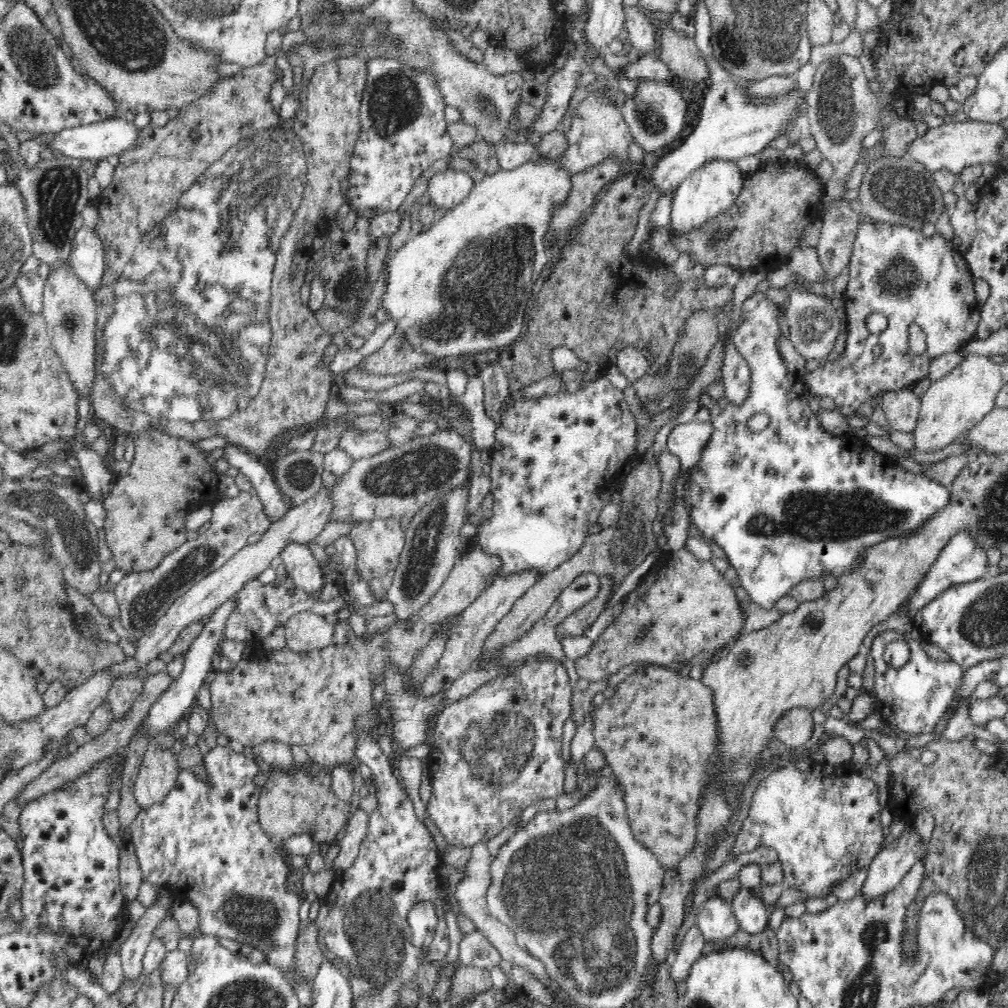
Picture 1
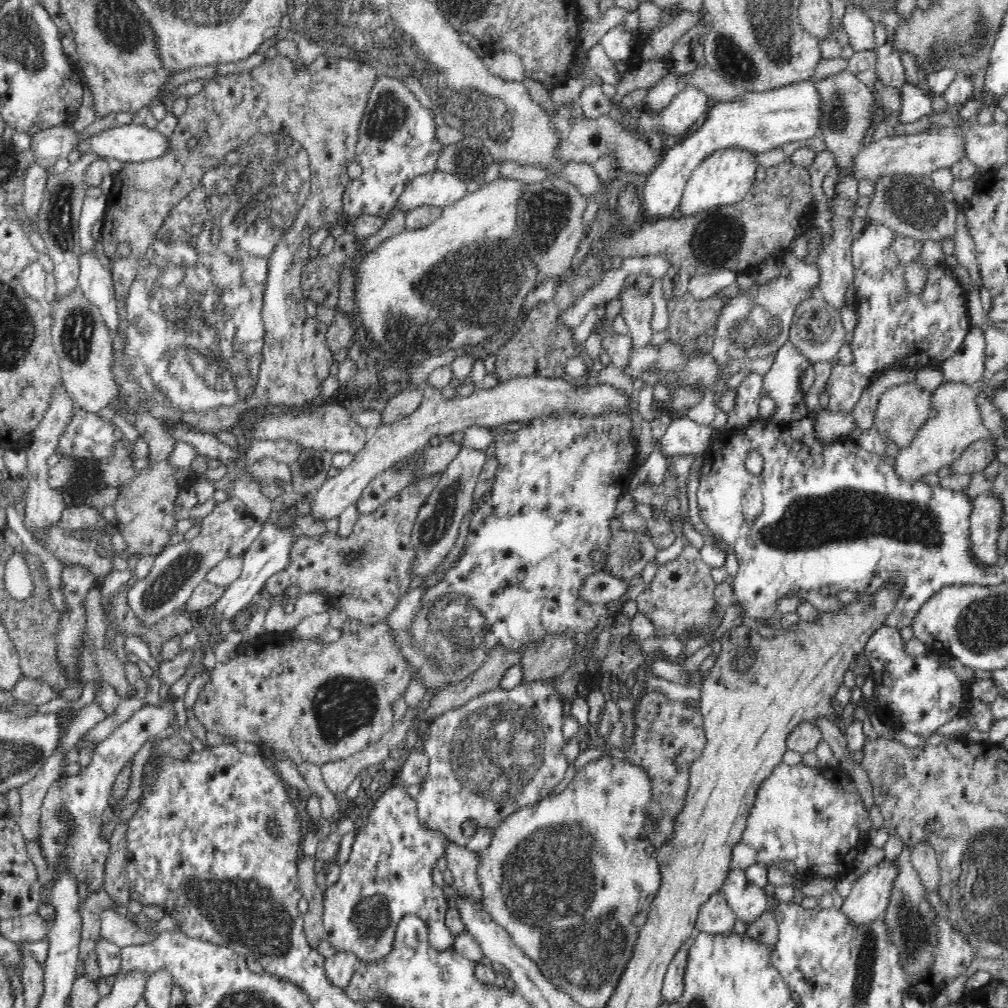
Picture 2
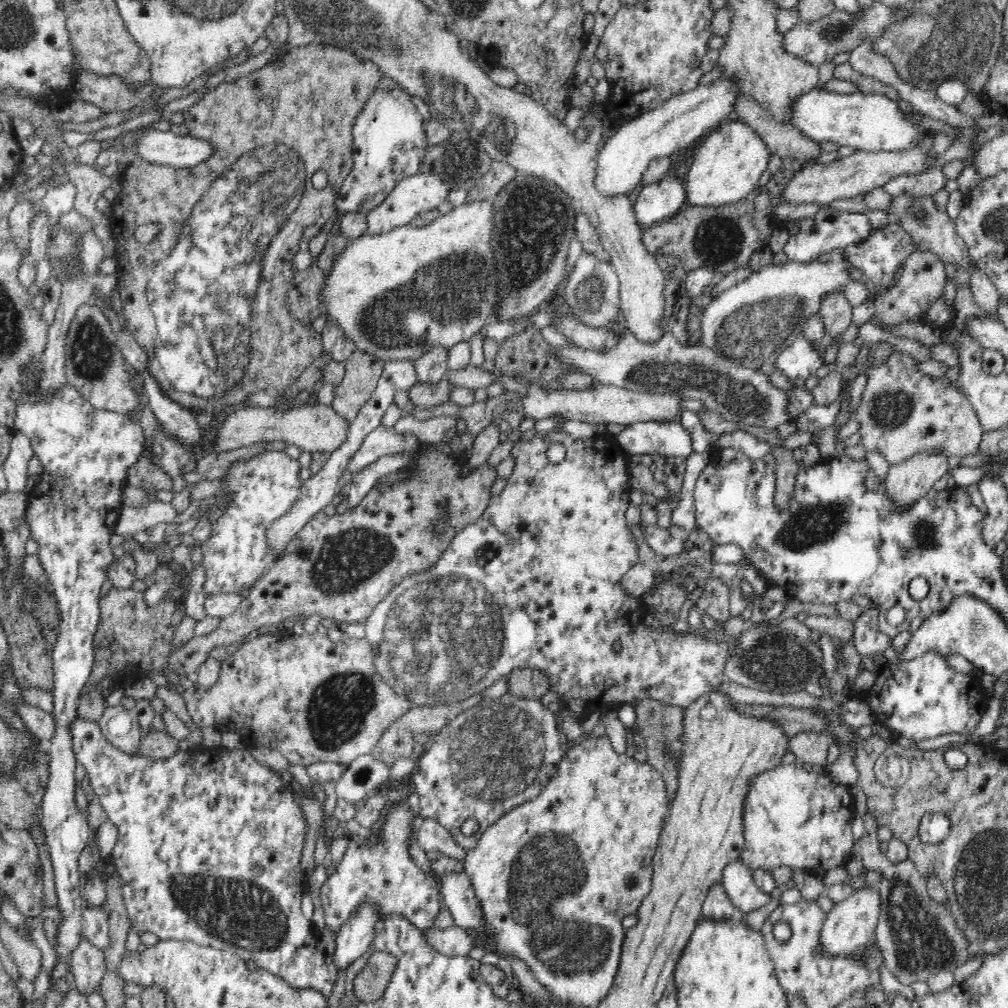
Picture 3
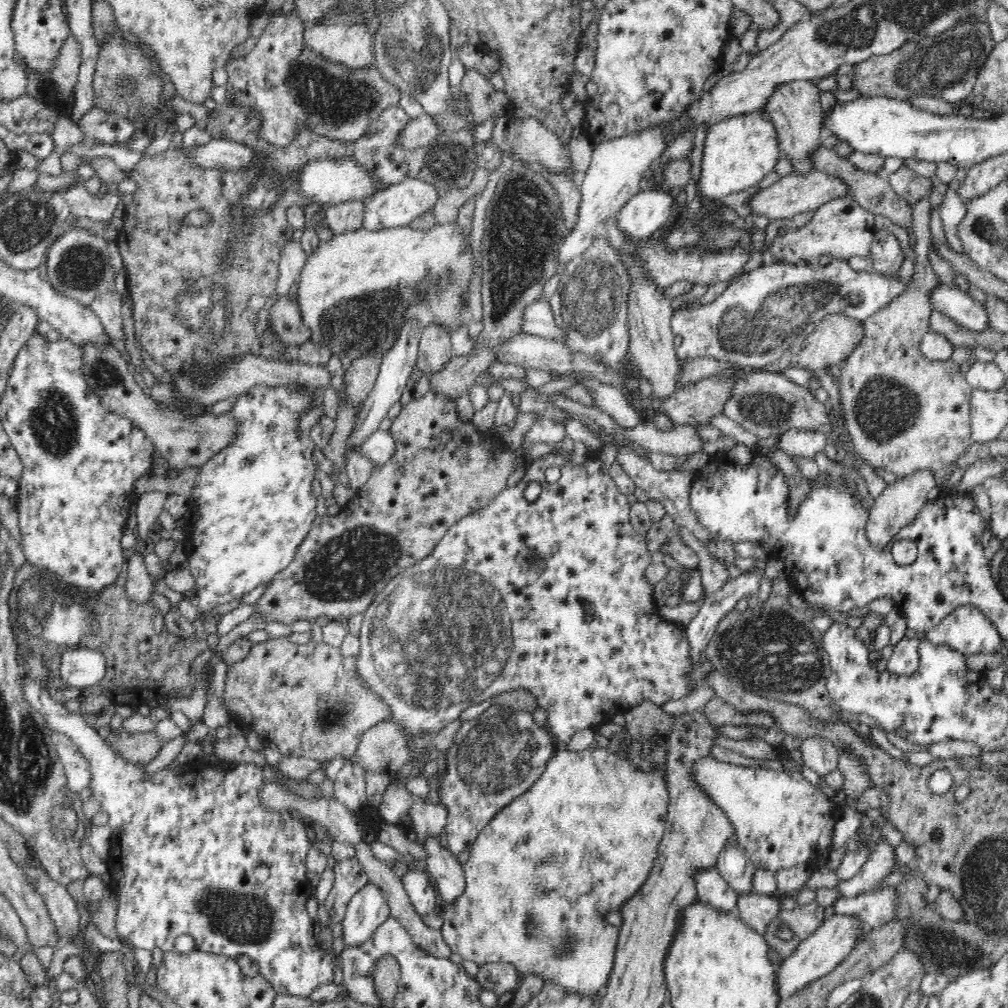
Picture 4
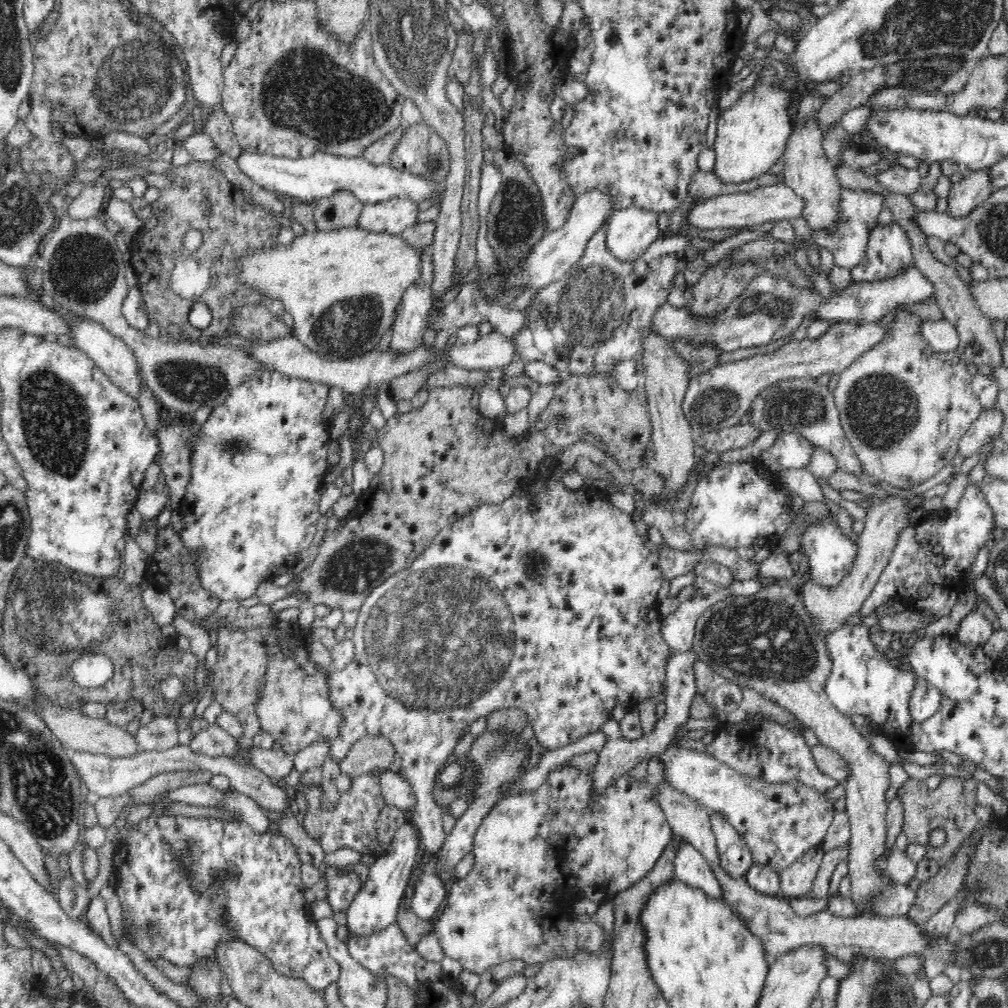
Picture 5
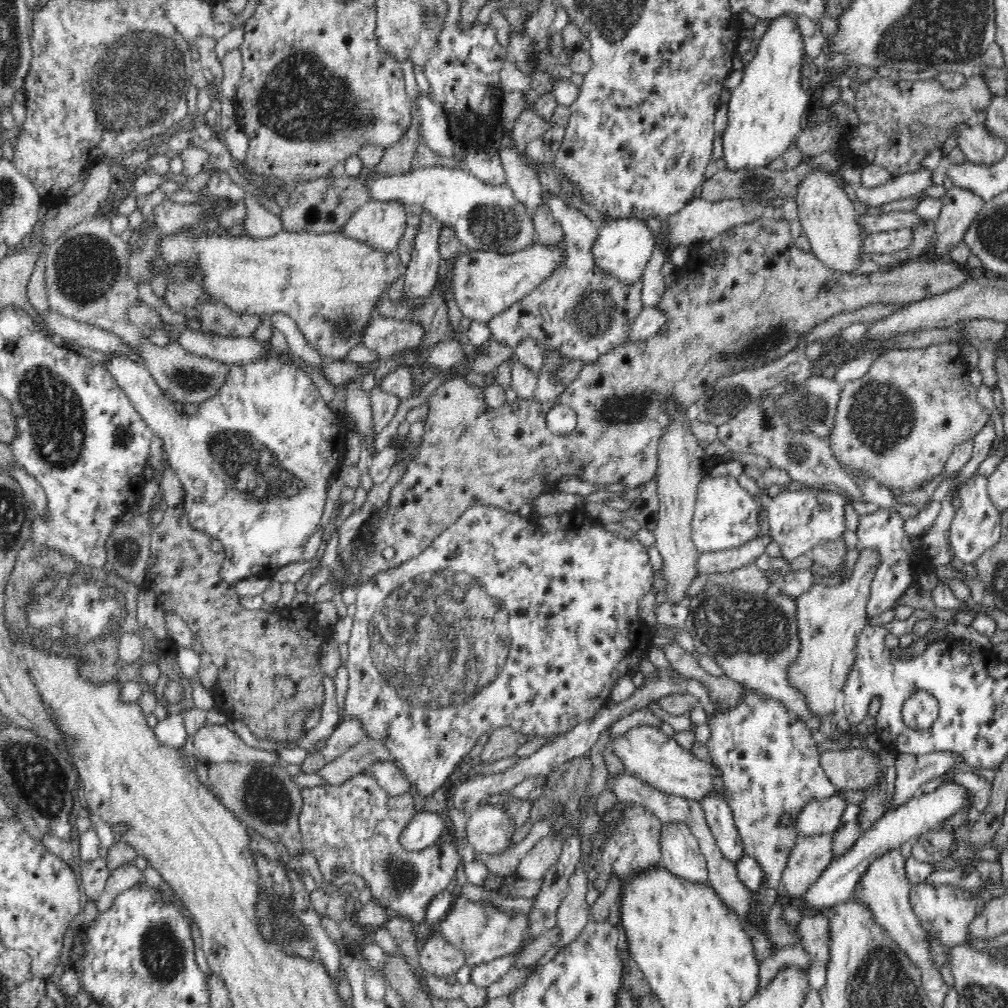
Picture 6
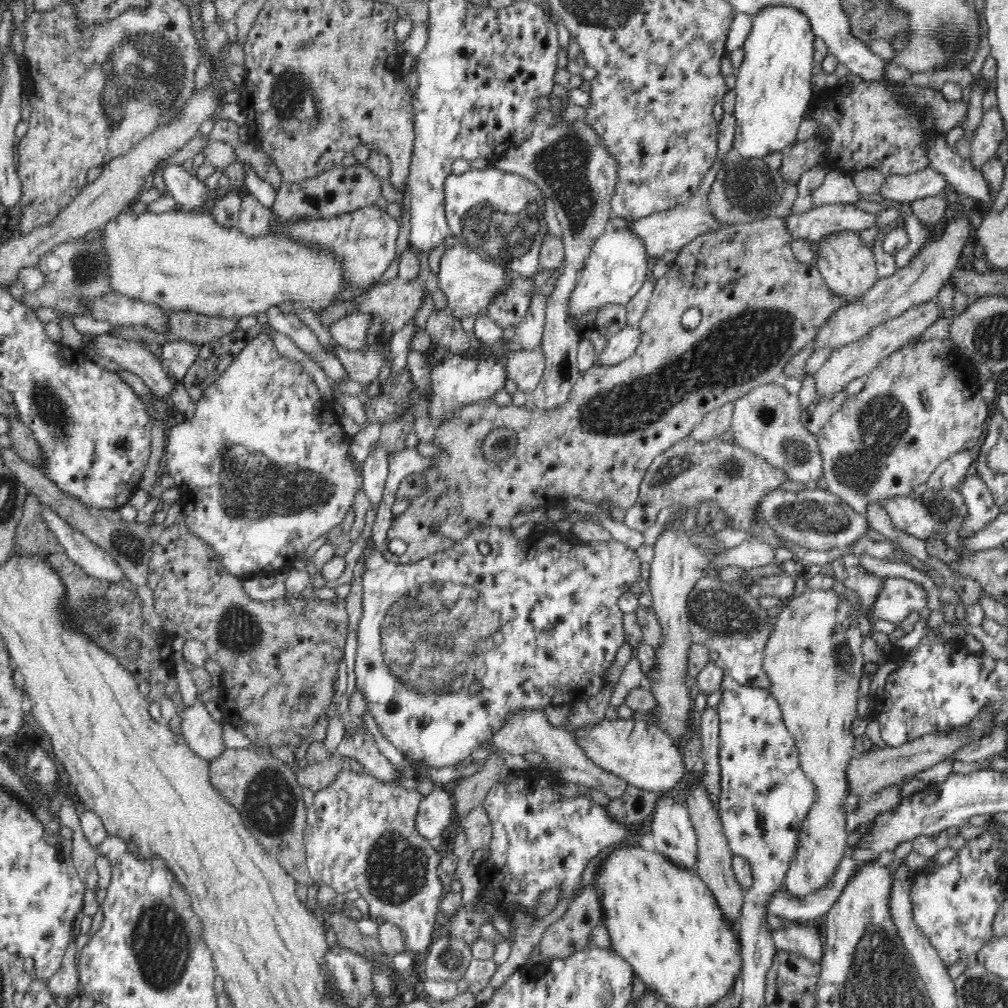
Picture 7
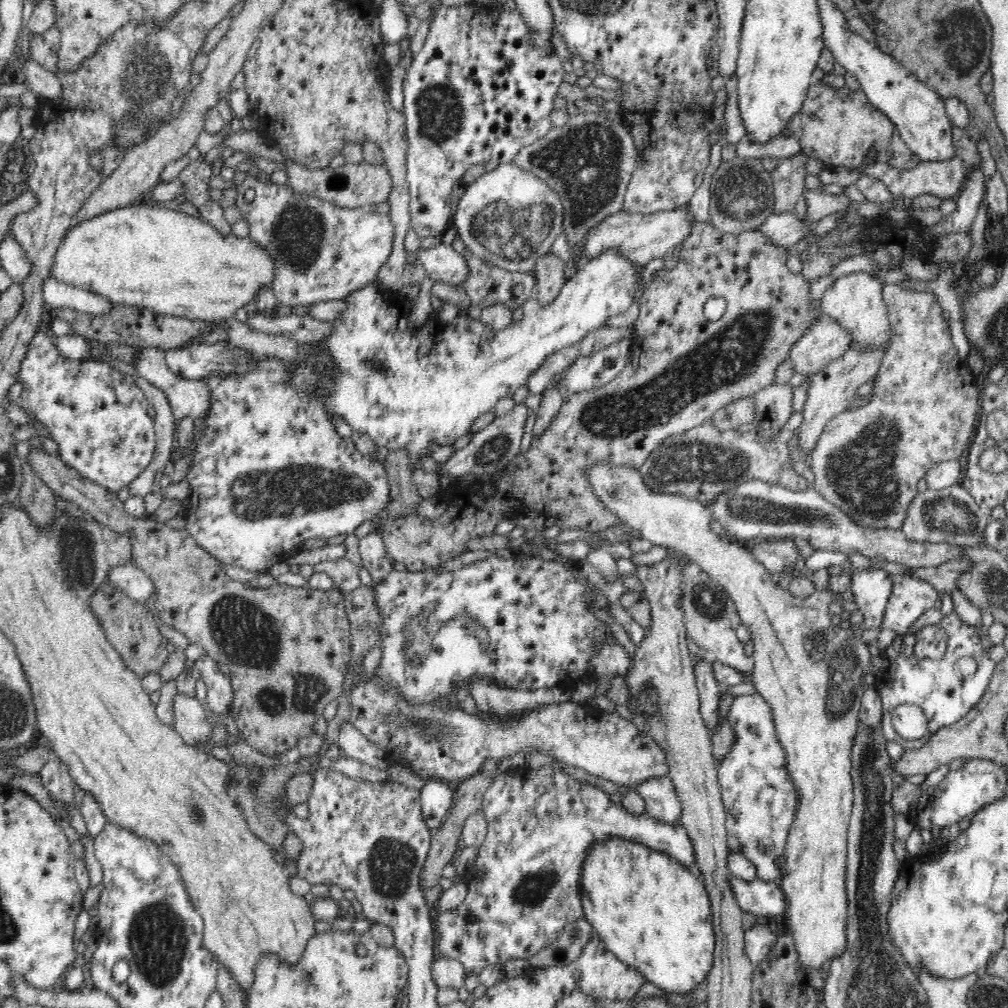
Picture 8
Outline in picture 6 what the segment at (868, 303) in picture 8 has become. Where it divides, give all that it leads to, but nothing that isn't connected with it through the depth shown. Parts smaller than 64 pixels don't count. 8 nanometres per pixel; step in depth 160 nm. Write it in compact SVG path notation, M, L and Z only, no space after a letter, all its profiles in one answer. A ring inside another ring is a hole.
M812 171L797 186L794 199L798 207L798 218L809 239L813 255L830 270L842 274L856 270L861 263L862 232L857 223L854 204L835 177L826 175L824 171Z

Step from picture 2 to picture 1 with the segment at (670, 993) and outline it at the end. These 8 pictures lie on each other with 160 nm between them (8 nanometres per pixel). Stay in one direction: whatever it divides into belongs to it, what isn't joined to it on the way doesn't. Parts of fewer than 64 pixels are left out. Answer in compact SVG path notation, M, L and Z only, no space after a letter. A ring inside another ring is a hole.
M695 925L684 934L682 944L678 946L678 951L670 959L670 977L672 981L681 982L689 976L691 966L702 956L706 940L700 928Z

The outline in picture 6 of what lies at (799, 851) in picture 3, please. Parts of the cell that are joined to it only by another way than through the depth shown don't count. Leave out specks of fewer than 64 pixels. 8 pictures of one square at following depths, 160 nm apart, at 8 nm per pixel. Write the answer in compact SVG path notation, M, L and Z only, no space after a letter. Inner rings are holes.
M640 725L628 729L610 742L613 753L624 764L625 772L648 783L660 792L700 801L710 793L720 793L725 798L721 771L709 760L698 759L682 748L670 733L660 727ZM838 792L806 804L793 822L798 838L834 832L840 824L846 806L846 799Z

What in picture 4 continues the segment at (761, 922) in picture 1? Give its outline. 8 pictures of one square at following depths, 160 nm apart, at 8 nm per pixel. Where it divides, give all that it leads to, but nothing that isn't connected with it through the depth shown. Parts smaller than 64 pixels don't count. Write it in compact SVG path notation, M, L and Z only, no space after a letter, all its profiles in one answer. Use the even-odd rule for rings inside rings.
M736 842L728 843L718 855L715 867L737 895L753 892L755 866Z

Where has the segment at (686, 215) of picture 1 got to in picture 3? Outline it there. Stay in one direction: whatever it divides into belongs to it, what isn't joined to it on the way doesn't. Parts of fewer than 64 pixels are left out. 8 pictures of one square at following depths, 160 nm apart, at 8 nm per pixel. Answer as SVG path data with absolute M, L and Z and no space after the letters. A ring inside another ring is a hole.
M733 118L723 122L699 141L692 154L685 185L686 204L717 207L744 199L759 186L760 176L767 169L771 153L752 127Z

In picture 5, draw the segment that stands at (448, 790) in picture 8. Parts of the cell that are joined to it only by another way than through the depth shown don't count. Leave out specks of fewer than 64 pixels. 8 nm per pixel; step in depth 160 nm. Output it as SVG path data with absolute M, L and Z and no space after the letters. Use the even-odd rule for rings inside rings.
M405 822L397 828L389 852L386 856L376 858L372 867L369 868L365 885L354 896L346 911L350 935L365 937L379 933L390 924L397 922L398 910L402 906L402 896L406 890L411 868L419 861L420 848L418 829L414 825Z

